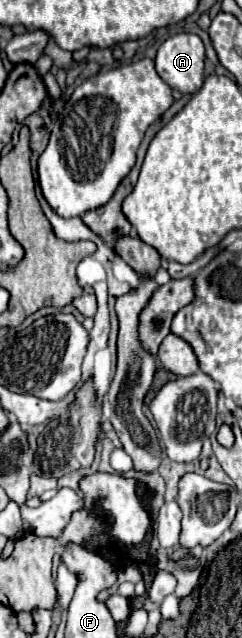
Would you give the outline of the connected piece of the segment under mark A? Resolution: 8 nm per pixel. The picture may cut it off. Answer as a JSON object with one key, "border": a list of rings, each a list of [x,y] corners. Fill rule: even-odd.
{"border":[[[194,33],[166,39],[154,61],[158,75],[180,93],[196,93],[204,83],[204,43]]]}

